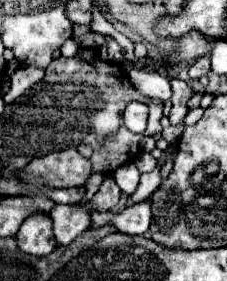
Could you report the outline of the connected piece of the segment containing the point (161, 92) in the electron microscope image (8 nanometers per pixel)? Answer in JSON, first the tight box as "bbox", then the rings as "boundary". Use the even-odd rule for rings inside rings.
{"bbox":[129,68,171,102],"boundary":[[[131,68],[129,70],[129,80],[135,86],[135,90],[139,90],[143,96],[159,98],[163,102],[167,102],[171,98],[169,80],[163,78],[159,72],[143,70],[143,68]]]}

